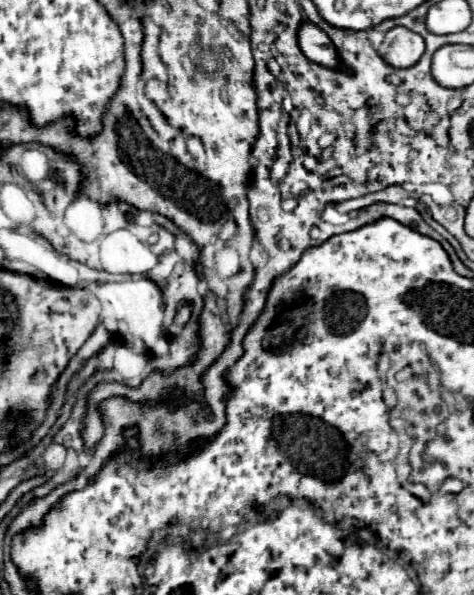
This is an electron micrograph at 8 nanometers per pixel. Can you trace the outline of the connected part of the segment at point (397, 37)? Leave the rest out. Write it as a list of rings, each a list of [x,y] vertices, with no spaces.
[[[397,26],[385,34],[385,40],[379,46],[379,56],[393,68],[413,66],[425,52],[425,42],[419,34]]]

